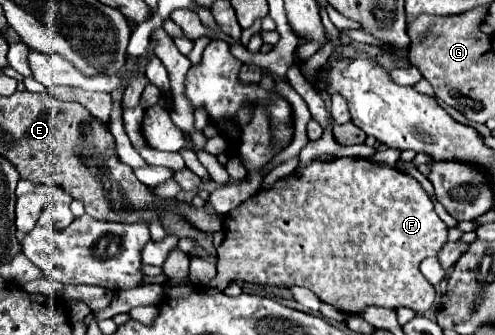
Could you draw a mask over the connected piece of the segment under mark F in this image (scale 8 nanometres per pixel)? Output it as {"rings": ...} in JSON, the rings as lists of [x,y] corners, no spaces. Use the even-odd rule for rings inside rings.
{"rings":[[[362,157],[310,161],[294,175],[278,179],[270,189],[254,193],[226,215],[224,241],[218,247],[218,275],[208,283],[208,291],[212,295],[222,293],[234,281],[284,289],[298,285],[348,315],[358,315],[370,305],[410,307],[424,313],[432,307],[436,291],[420,273],[420,263],[430,255],[438,255],[446,239],[446,223],[436,215],[432,197],[414,177]]]}

